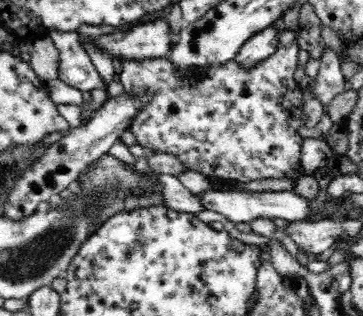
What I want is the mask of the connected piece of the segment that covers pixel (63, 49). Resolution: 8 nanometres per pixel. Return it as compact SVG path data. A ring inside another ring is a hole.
M50 30L47 34L56 45L60 57L60 79L78 90L94 88L107 91L108 84L100 76L80 42L82 36L76 32Z

